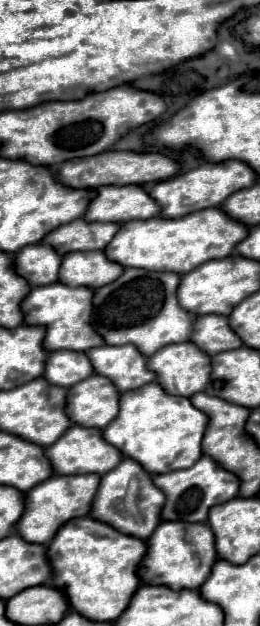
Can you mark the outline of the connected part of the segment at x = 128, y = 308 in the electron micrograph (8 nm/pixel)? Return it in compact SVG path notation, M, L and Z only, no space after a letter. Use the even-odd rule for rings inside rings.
M124 269L124 273L116 281L94 289L94 313L90 325L94 327L94 331L98 331L98 335L102 335L106 345L130 343L144 357L150 357L164 345L188 341L194 327L194 315L178 305L178 279L180 277L174 273Z

